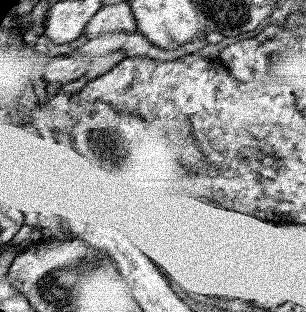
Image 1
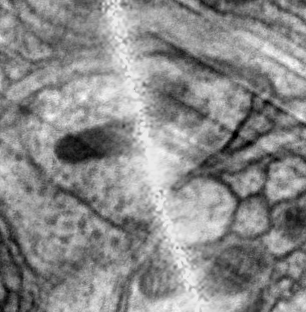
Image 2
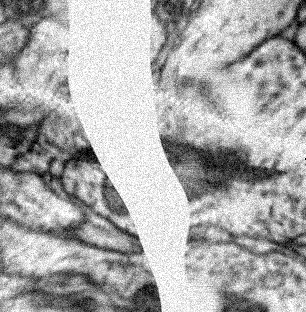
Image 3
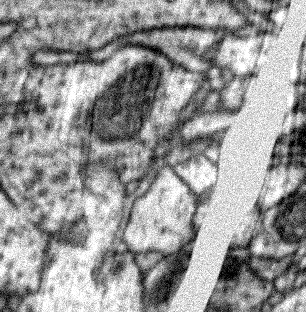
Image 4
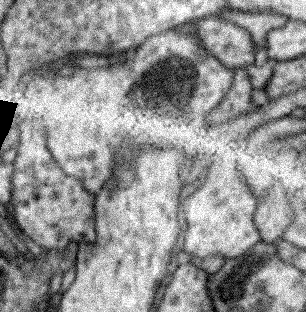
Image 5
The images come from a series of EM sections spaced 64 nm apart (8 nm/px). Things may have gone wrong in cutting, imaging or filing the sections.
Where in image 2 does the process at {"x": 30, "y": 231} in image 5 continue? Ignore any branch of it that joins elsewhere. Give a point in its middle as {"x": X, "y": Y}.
{"x": 55, "y": 231}

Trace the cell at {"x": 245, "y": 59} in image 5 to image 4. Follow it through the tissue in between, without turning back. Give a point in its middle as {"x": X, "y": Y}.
{"x": 188, "y": 47}

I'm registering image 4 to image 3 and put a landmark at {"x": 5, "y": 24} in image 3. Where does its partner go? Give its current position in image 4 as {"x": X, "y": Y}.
{"x": 250, "y": 238}

